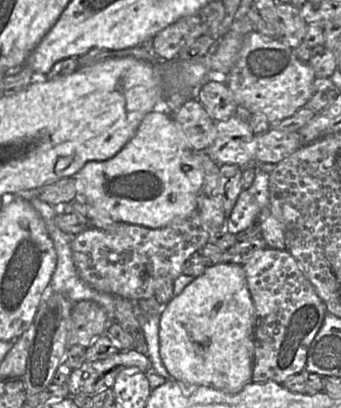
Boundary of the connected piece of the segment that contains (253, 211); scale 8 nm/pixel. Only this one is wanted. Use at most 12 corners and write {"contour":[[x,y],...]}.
{"contour":[[257,170],[240,193],[227,232],[236,235],[256,224],[268,209],[269,175]]}

